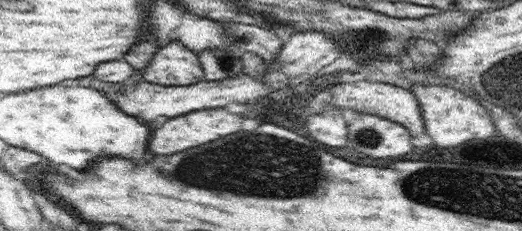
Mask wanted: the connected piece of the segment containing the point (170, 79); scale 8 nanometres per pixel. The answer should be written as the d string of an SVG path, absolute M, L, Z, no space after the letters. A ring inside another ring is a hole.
M172 42L156 52L154 60L144 70L144 78L152 84L164 86L188 86L205 81L198 56L178 42Z

